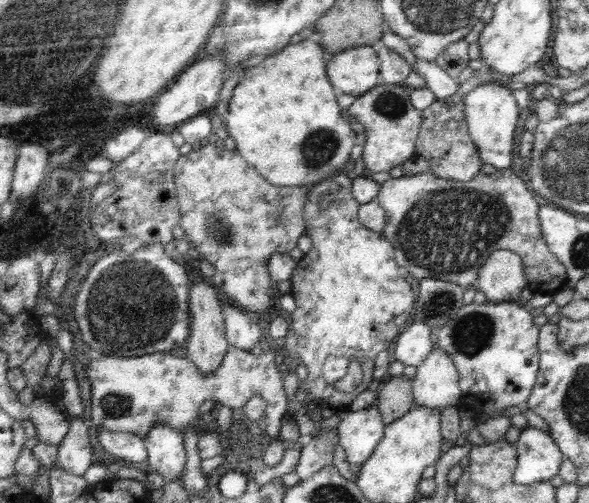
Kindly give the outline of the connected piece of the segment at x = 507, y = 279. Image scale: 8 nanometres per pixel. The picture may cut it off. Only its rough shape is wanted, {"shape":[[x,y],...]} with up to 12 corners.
{"shape":[[495,250],[476,286],[490,302],[514,302],[526,288],[523,261]]}

